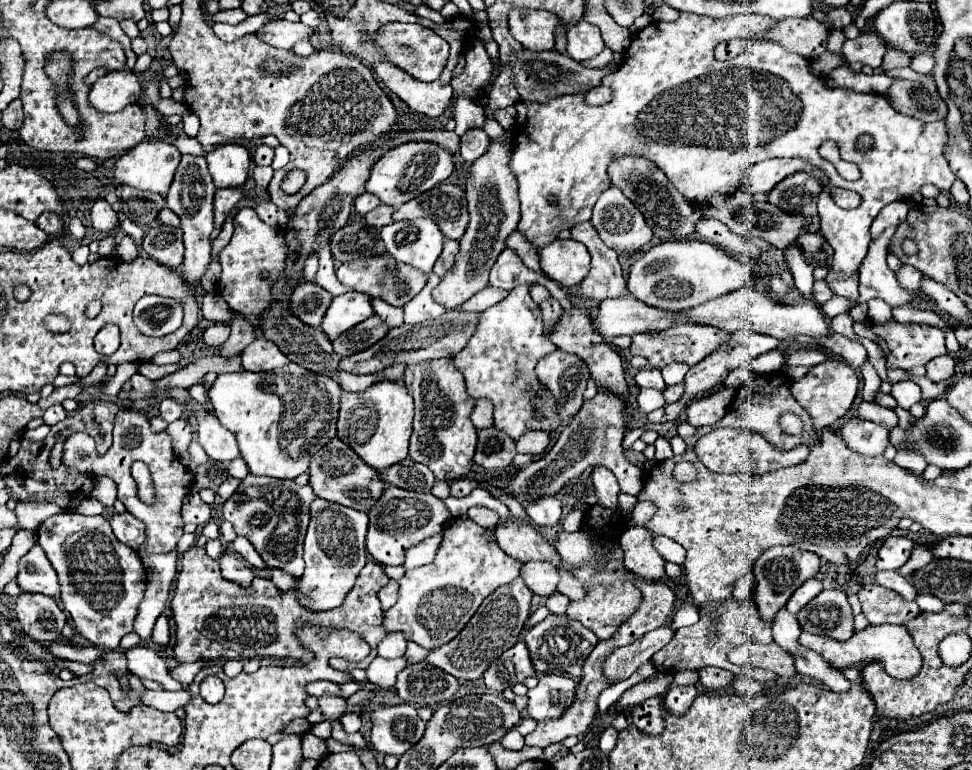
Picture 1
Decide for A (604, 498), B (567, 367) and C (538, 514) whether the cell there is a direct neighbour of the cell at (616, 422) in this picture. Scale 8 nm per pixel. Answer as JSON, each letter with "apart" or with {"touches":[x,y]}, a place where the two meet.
{"A":{"touches":[611,473]},"B":{"touches":[573,418]},"C":{"touches":[540,499]}}

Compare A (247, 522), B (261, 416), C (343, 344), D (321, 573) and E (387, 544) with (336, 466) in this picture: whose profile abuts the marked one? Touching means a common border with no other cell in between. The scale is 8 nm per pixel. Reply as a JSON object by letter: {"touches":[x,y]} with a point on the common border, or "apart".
{"A":{"touches":[313,490]},"B":{"touches":[318,451]},"C":"apart","D":{"touches":[342,504]},"E":{"touches":[378,499]}}

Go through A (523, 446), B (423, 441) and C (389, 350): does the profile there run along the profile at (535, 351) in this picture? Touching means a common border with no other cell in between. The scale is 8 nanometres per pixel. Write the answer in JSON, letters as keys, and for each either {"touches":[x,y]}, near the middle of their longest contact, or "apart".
{"A":{"touches":[533,429]},"B":{"touches":[463,380]},"C":{"touches":[470,337]}}

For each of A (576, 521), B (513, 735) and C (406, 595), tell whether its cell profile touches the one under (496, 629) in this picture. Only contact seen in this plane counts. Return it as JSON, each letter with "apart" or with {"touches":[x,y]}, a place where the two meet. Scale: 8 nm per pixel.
{"A":"apart","B":"apart","C":{"touches":[474,613]}}

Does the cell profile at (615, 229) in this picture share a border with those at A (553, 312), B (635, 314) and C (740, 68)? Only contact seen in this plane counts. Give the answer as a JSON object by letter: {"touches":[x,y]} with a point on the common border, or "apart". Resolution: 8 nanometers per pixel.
{"A":"apart","B":"apart","C":{"touches":[596,201]}}

